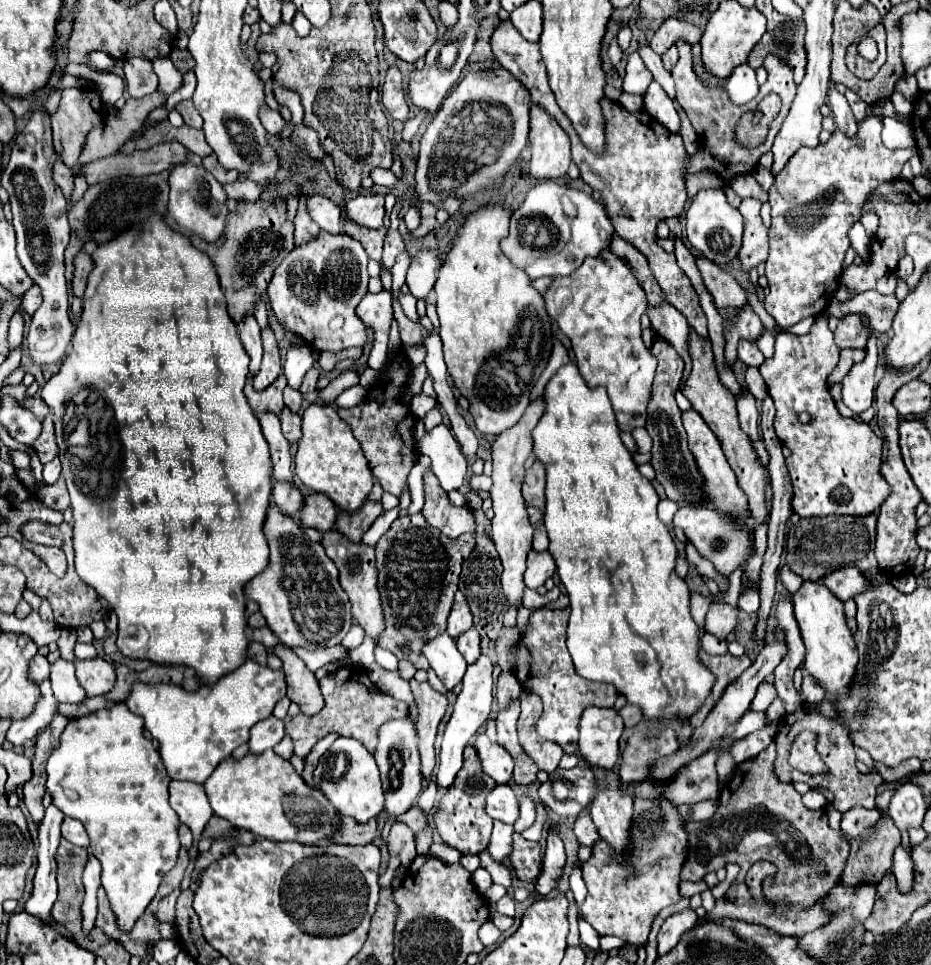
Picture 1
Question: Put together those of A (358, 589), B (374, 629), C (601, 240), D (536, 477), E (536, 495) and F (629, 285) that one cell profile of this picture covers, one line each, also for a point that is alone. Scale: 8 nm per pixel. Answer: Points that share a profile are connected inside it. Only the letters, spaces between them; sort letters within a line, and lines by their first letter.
A B
C
D E
F

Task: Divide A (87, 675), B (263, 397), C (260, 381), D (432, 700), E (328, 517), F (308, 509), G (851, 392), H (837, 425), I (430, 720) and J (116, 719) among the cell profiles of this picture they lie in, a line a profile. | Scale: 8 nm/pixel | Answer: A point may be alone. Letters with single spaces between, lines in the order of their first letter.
A
B
C
D I
E F
G
H
J

